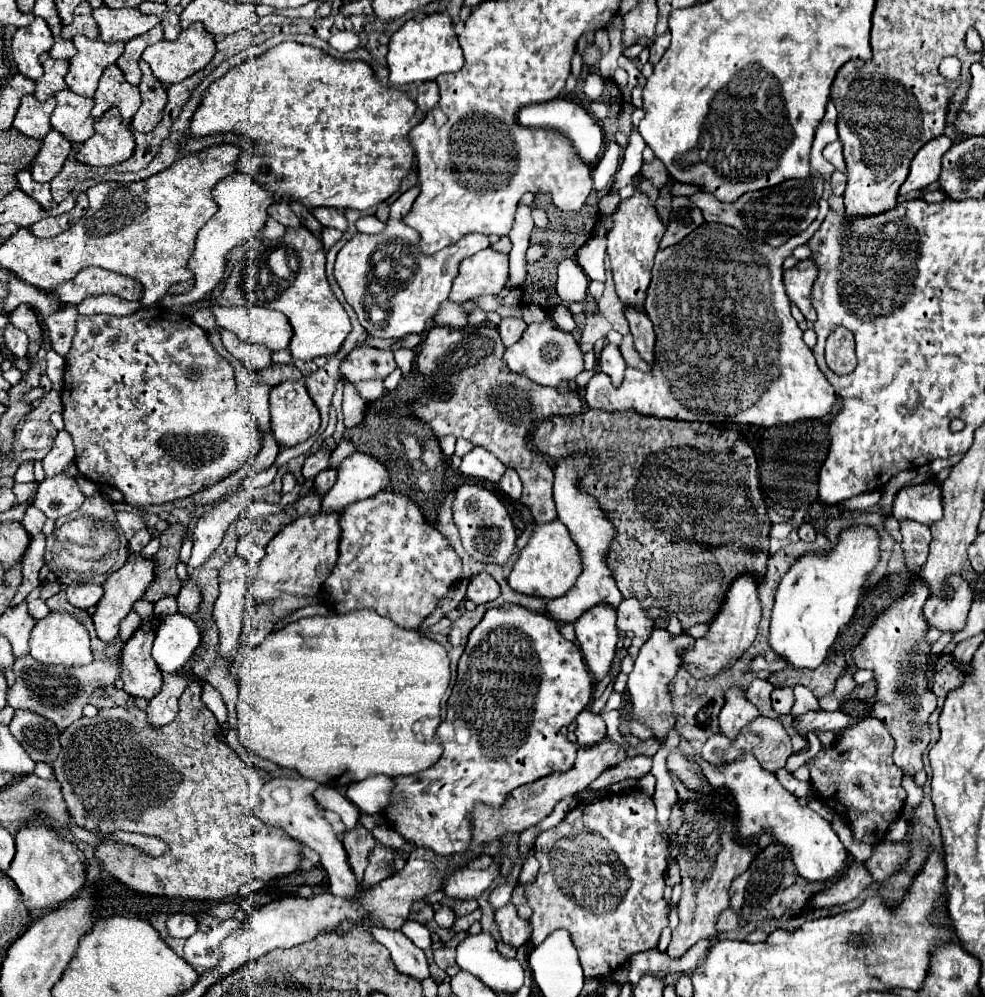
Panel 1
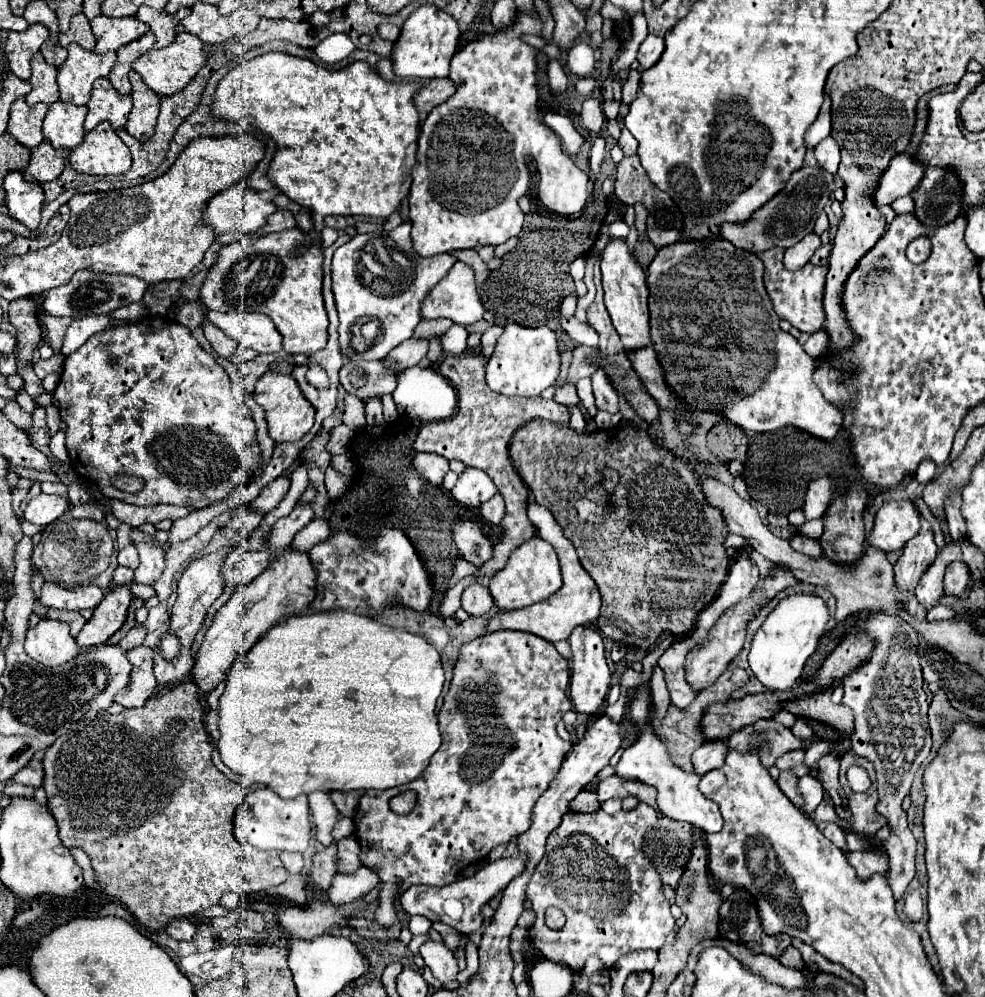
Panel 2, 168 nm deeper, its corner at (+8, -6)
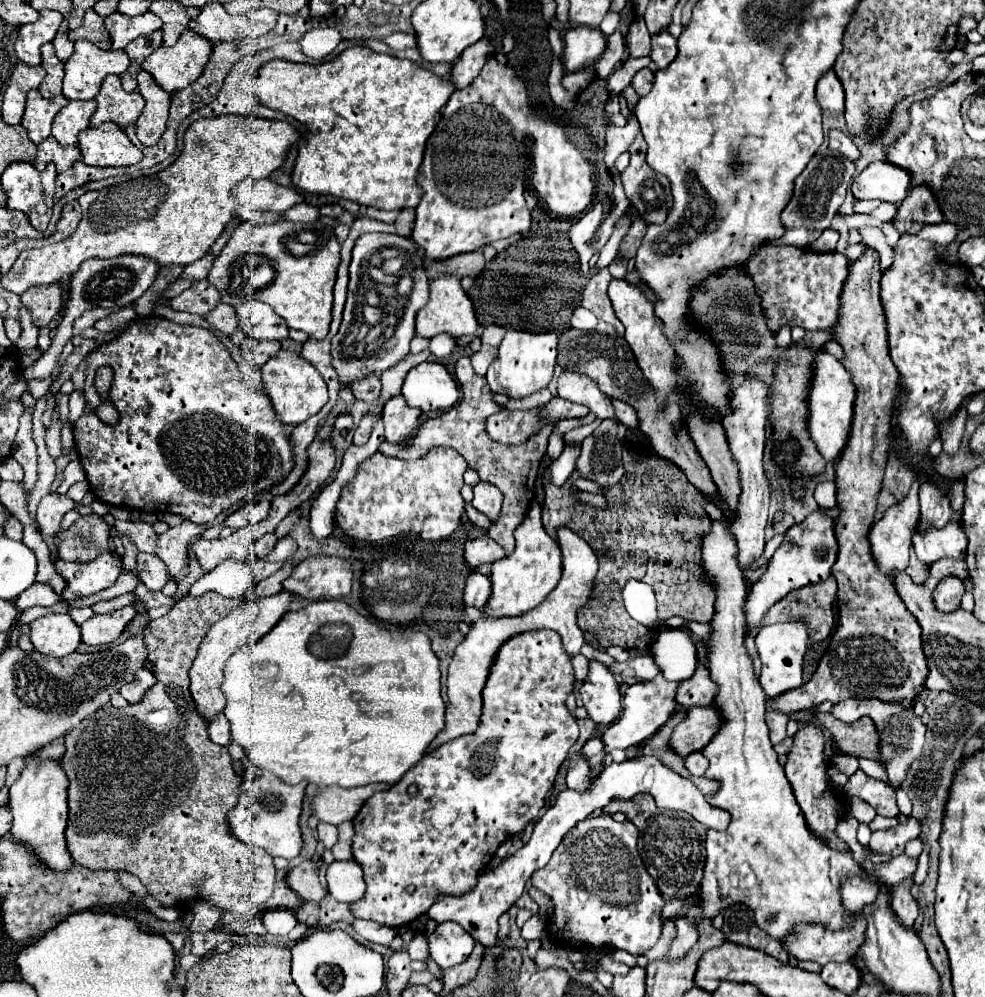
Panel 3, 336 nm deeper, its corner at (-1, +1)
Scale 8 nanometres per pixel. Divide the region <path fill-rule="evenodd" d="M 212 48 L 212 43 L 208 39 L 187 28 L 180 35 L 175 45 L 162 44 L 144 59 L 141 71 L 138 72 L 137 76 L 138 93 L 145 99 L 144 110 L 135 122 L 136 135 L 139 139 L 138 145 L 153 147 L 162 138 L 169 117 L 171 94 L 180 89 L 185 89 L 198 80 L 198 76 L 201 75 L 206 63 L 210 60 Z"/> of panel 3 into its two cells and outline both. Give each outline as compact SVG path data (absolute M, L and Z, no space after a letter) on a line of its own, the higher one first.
M187 28L180 35L175 45L167 46L162 44L161 47L148 55L144 59L141 69L148 71L164 91L172 94L180 89L185 89L185 87L198 80L198 76L201 75L206 63L210 60L212 48L212 43L208 39Z
M144 69L138 72L137 90L145 99L144 110L135 122L138 145L153 147L166 130L171 93L164 91Z

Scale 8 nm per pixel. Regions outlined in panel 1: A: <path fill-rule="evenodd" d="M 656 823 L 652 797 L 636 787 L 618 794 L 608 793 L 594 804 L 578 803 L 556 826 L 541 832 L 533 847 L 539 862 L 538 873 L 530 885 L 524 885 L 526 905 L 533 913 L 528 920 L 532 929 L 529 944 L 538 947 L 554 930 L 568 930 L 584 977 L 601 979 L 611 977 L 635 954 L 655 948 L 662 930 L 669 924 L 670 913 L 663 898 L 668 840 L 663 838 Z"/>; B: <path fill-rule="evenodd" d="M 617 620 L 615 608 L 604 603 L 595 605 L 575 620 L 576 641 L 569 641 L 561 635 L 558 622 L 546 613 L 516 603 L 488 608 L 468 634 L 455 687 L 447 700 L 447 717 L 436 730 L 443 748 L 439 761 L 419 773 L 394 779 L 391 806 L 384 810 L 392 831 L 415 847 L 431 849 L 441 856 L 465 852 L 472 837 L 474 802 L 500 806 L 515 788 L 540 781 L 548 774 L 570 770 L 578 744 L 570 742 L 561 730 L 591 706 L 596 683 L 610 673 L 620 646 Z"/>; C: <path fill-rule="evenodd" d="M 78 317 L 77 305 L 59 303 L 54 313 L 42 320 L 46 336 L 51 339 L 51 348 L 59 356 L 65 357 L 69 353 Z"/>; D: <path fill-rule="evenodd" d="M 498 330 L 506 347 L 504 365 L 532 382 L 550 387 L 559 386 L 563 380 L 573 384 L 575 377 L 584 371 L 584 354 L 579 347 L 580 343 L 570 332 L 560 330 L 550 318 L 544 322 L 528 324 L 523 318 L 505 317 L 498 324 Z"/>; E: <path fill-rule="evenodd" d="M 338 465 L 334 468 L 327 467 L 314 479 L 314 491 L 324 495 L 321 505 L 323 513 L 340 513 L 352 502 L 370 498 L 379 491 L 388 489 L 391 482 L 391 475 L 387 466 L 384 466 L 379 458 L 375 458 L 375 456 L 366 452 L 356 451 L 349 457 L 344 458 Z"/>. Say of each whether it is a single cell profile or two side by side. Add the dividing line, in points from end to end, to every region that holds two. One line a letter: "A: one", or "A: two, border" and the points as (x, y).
A: one
B: two, border (576, 641), (586, 667), (595, 683)
C: one
D: two, border (528, 324), (518, 340), (506, 347)
E: two, border (338, 467), (334, 483), (323, 494)

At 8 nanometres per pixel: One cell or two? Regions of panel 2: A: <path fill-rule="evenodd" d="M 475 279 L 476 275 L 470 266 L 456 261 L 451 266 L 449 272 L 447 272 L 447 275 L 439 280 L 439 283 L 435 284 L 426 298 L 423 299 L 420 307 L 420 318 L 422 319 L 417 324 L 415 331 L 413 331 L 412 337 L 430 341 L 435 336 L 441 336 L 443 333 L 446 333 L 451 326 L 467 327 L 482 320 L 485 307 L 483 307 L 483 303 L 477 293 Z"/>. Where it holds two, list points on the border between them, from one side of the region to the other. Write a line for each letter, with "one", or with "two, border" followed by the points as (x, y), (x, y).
A: two, border (422, 319), (445, 317), (453, 325)

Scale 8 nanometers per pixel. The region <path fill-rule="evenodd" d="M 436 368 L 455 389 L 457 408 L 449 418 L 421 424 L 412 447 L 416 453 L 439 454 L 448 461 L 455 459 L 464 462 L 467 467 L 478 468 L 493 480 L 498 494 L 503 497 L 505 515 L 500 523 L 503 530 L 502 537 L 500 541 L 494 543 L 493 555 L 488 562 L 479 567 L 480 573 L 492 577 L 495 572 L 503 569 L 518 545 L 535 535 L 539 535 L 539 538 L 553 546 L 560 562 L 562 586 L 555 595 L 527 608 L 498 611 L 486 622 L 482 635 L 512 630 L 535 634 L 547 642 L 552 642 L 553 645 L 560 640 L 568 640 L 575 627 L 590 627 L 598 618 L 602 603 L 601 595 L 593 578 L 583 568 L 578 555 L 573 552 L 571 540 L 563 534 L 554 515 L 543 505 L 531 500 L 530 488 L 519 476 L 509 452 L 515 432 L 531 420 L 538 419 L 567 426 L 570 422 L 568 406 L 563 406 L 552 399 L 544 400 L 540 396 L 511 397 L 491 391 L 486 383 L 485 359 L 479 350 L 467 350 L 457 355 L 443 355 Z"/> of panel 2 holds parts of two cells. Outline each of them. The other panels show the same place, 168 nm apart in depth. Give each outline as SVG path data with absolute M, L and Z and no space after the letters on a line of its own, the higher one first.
M479 350L443 355L436 368L455 389L457 408L449 418L421 424L412 447L416 453L439 454L448 461L455 459L464 462L467 467L478 468L495 483L505 504L505 515L500 523L503 533L500 541L493 545L491 558L479 567L482 575L492 577L495 572L503 569L518 545L536 535L534 525L527 516L527 505L531 500L530 488L519 476L510 458L509 447L513 436L524 424L535 419L567 426L570 422L570 412L568 406L552 399L544 400L540 396L511 397L491 391L486 383L485 359Z
M530 500L527 505L527 516L534 525L536 535L546 540L553 546L557 553L562 575L562 586L555 595L549 596L547 600L537 602L527 608L510 611L498 611L493 618L486 622L482 635L493 632L512 630L535 634L552 642L553 645L560 640L568 640L577 626L590 627L598 618L601 610L601 595L591 575L583 568L578 555L573 552L572 542L563 534L563 530L557 524L555 517L543 505Z

